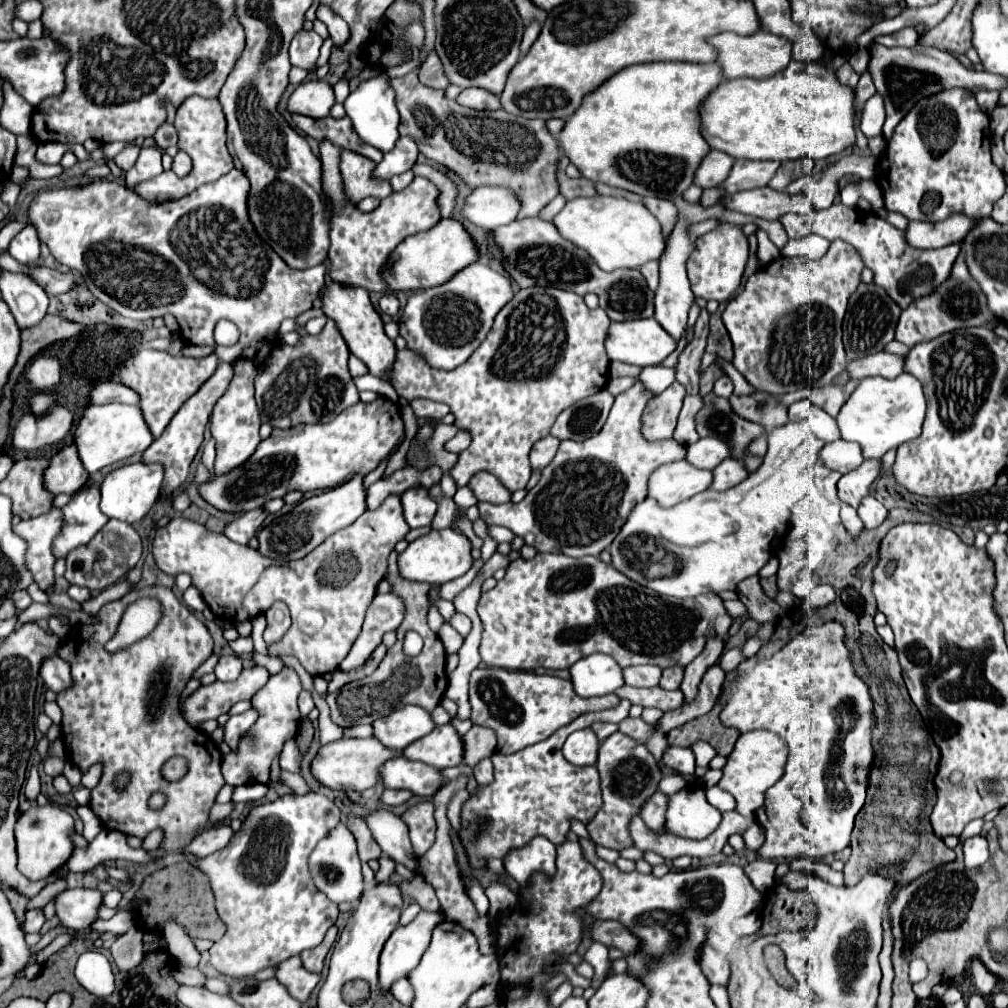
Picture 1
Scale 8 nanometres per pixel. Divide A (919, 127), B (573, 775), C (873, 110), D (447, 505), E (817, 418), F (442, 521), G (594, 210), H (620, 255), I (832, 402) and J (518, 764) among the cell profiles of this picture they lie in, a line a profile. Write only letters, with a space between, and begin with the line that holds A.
A
B J
C
D F
E
G H
I

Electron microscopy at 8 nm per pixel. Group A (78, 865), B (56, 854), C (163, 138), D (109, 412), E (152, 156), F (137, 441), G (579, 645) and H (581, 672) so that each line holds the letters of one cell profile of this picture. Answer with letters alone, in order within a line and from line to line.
A
B
C
D F
E
G
H

